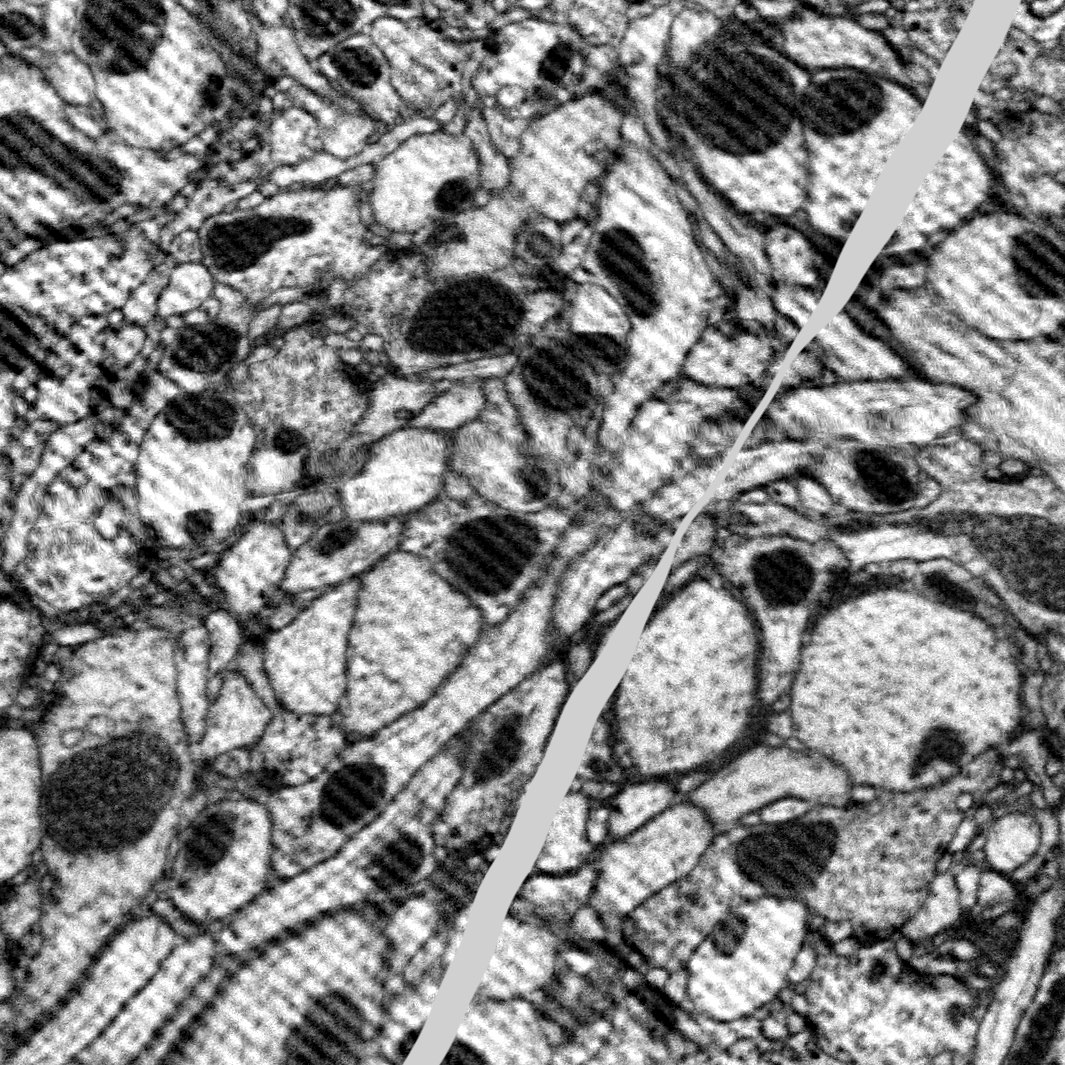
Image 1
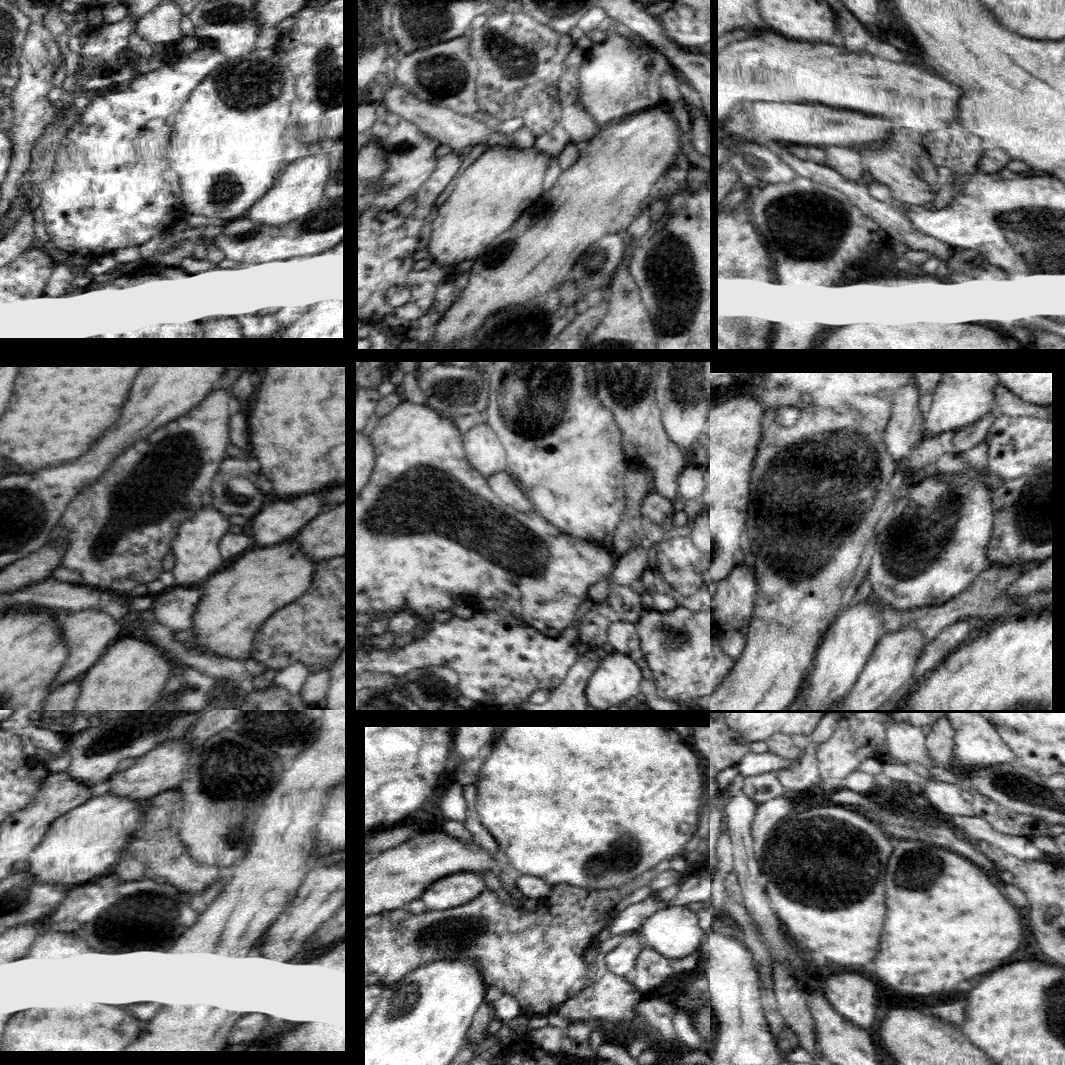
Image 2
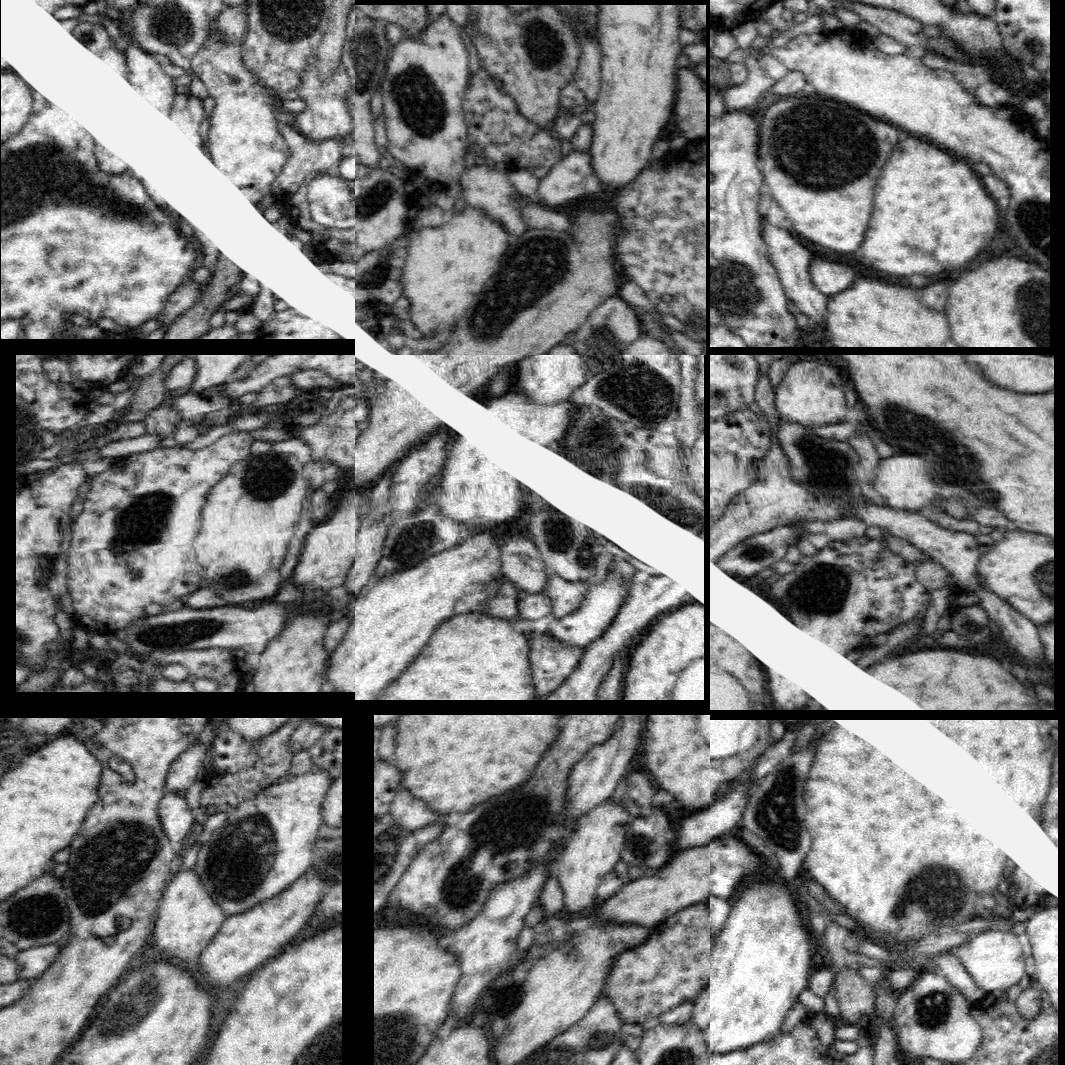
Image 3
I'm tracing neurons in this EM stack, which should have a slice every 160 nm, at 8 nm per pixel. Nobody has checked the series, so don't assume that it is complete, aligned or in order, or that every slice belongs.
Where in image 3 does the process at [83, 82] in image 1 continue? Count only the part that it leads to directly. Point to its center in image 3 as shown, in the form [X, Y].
[152, 93]

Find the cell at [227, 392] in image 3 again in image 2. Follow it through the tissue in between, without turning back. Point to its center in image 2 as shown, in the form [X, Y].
[688, 656]

